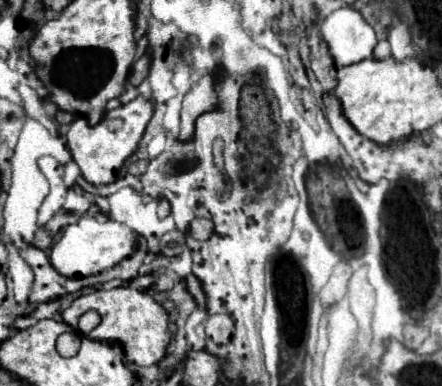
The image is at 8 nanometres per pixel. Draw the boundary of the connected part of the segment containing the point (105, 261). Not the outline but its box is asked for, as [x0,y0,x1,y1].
[50,216,138,278]

